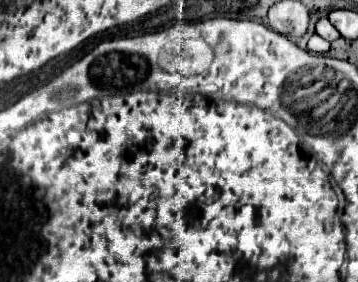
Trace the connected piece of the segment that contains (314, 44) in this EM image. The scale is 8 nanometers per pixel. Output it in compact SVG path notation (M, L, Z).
M312 34L312 38L308 40L308 50L314 54L324 54L328 52L328 48L330 48L330 42L326 42L324 38L318 38L316 34Z

